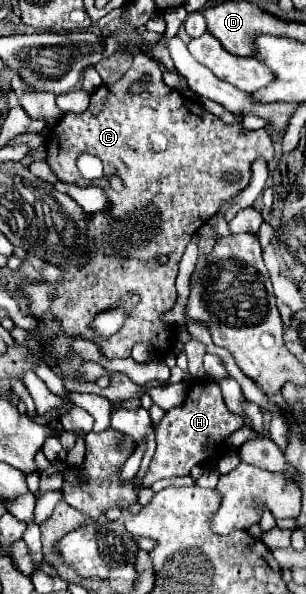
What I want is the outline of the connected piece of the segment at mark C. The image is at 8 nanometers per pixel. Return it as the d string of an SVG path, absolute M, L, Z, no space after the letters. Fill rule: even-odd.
M137 54L133 60L133 66L129 68L129 72L115 84L101 84L93 94L91 94L91 102L89 108L81 114L63 114L59 118L59 122L53 126L49 138L47 138L47 164L55 170L55 174L59 176L61 182L67 184L76 184L78 186L89 186L93 182L83 180L77 172L75 160L79 154L89 152L95 154L97 158L101 158L103 166L105 166L105 192L113 190L109 186L109 176L119 176L123 180L123 190L117 192L115 196L115 204L111 204L109 198L109 208L103 212L97 212L89 218L89 252L87 258L89 262L85 266L77 266L77 268L69 268L63 274L61 282L55 284L25 284L23 292L29 300L29 308L33 314L37 314L35 318L43 324L41 332L33 334L39 342L47 342L49 352L53 354L53 358L59 358L61 354L69 354L71 350L71 334L81 334L87 340L93 340L95 344L101 346L101 352L113 360L113 358L129 358L131 356L131 348L137 342L147 342L153 350L167 352L171 348L173 342L173 332L169 326L165 326L159 316L163 312L167 312L169 308L173 308L175 300L177 300L177 292L175 292L175 278L177 278L177 270L179 270L179 260L183 256L185 246L189 244L191 236L197 232L197 228L201 228L205 224L205 220L209 216L213 216L215 212L219 212L221 204L233 196L237 196L249 182L251 178L251 164L257 158L273 158L273 144L271 144L271 136L267 128L261 130L245 130L241 122L237 124L225 124L221 118L217 118L215 114L207 112L199 102L193 102L189 98L185 98L183 94L179 94L177 90L163 84L161 80L161 68L159 64L145 56L145 54ZM143 76L149 76L147 84L141 94L133 94L129 90L129 86L134 82L139 82ZM225 172L241 172L241 180L235 184L225 184L221 180L221 176ZM157 256L169 256L169 264L157 264L155 258ZM149 258L149 266L141 264L141 260ZM101 294L111 294L107 298L121 298L119 294L139 294L141 296L141 304L125 308L127 310L127 318L123 322L123 326L111 336L111 338L101 338L93 328L93 318L97 312L107 310L109 304L101 302Z

